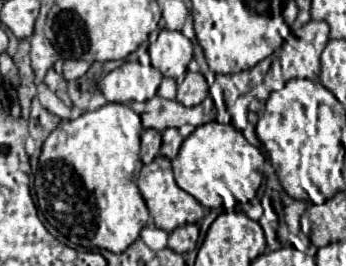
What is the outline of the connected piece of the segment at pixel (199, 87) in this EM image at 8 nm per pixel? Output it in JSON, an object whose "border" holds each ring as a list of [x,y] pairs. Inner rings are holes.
{"border":[[[187,72],[185,78],[177,84],[177,100],[185,106],[197,106],[201,104],[209,94],[209,86],[203,78],[203,74]]]}

